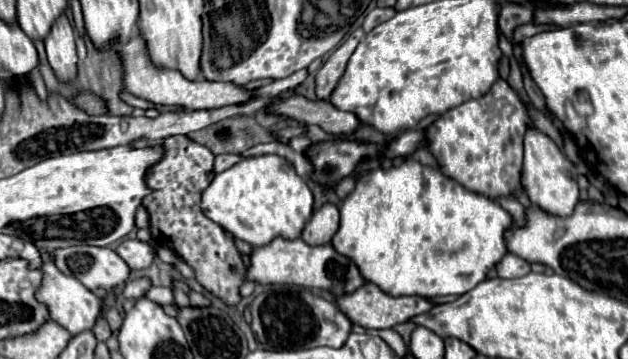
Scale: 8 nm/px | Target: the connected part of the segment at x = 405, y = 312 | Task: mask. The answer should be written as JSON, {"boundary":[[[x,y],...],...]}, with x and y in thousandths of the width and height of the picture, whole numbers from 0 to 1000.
{"boundary":[[[597,788],[578,794],[578,805],[568,805],[565,816],[556,816],[553,827],[540,827],[540,861],[568,905],[581,916],[623,916],[635,900],[648,900],[664,877],[674,877],[686,866],[696,844],[677,833],[677,827],[623,827],[619,816],[607,811]]]}

